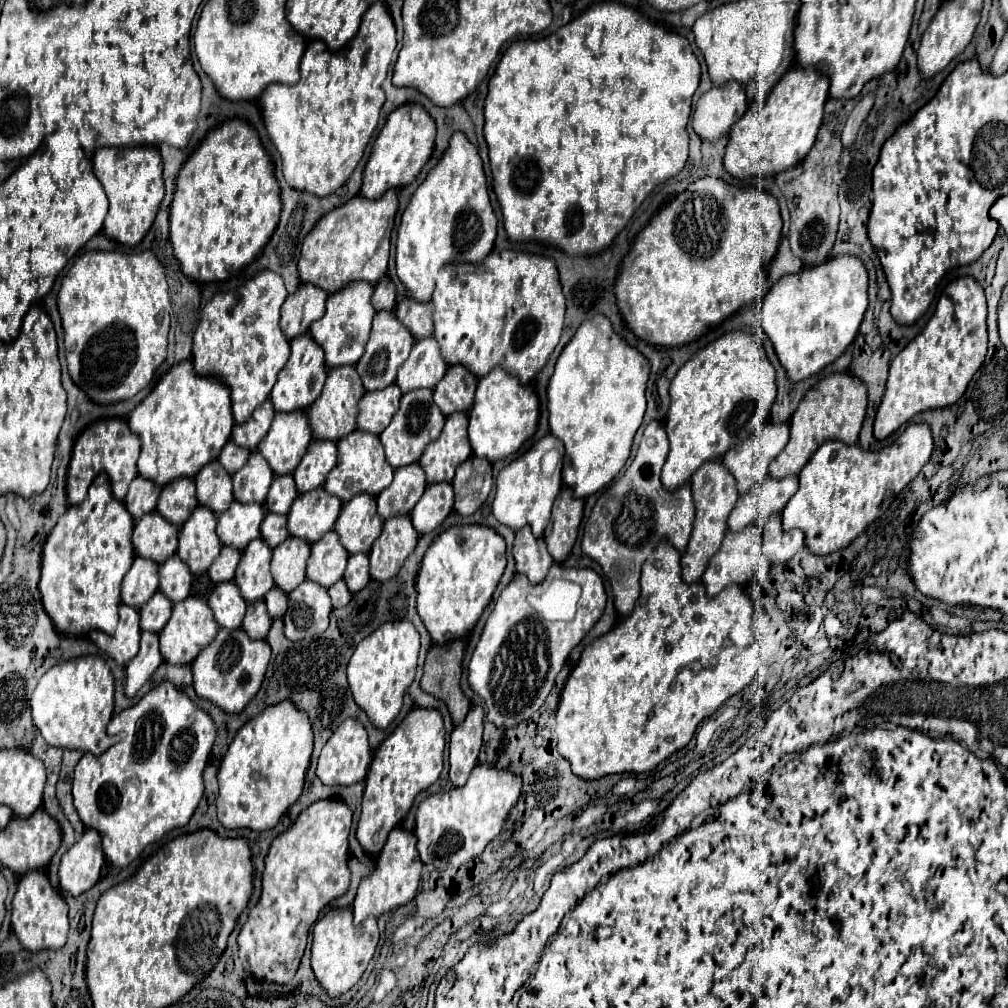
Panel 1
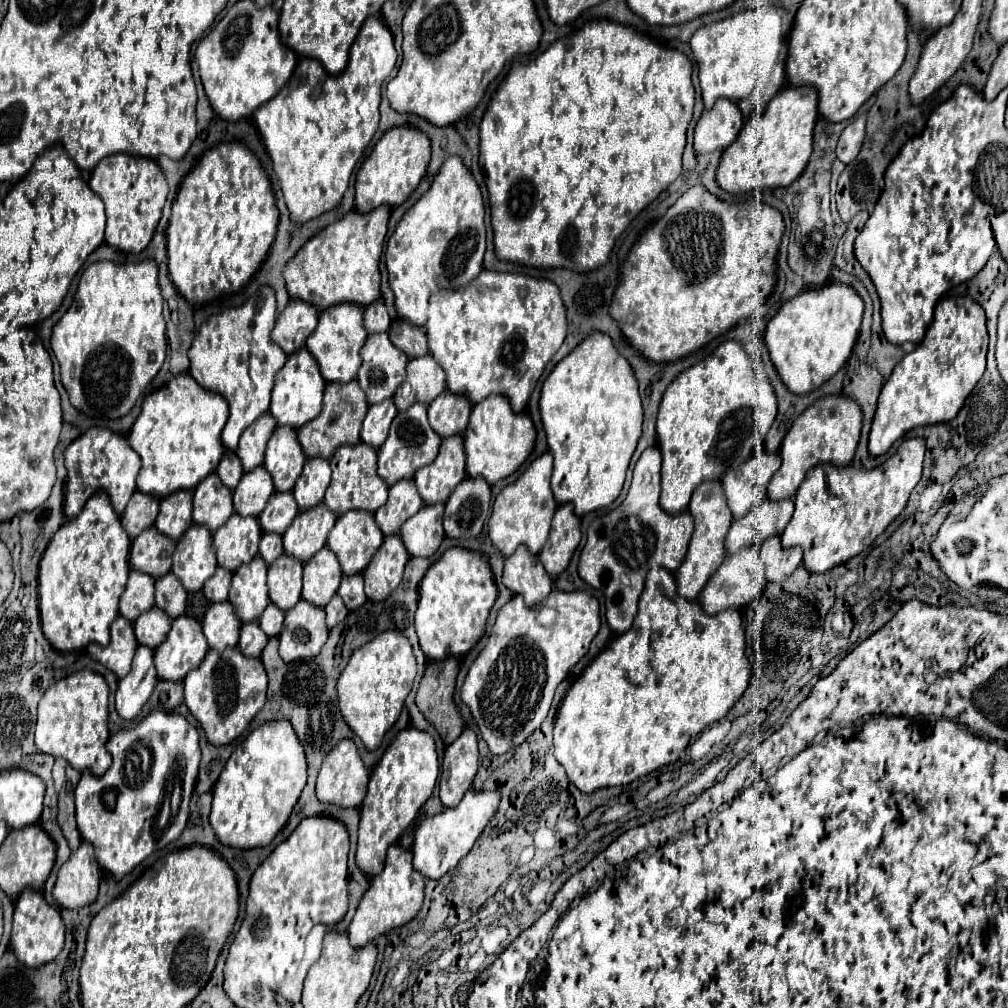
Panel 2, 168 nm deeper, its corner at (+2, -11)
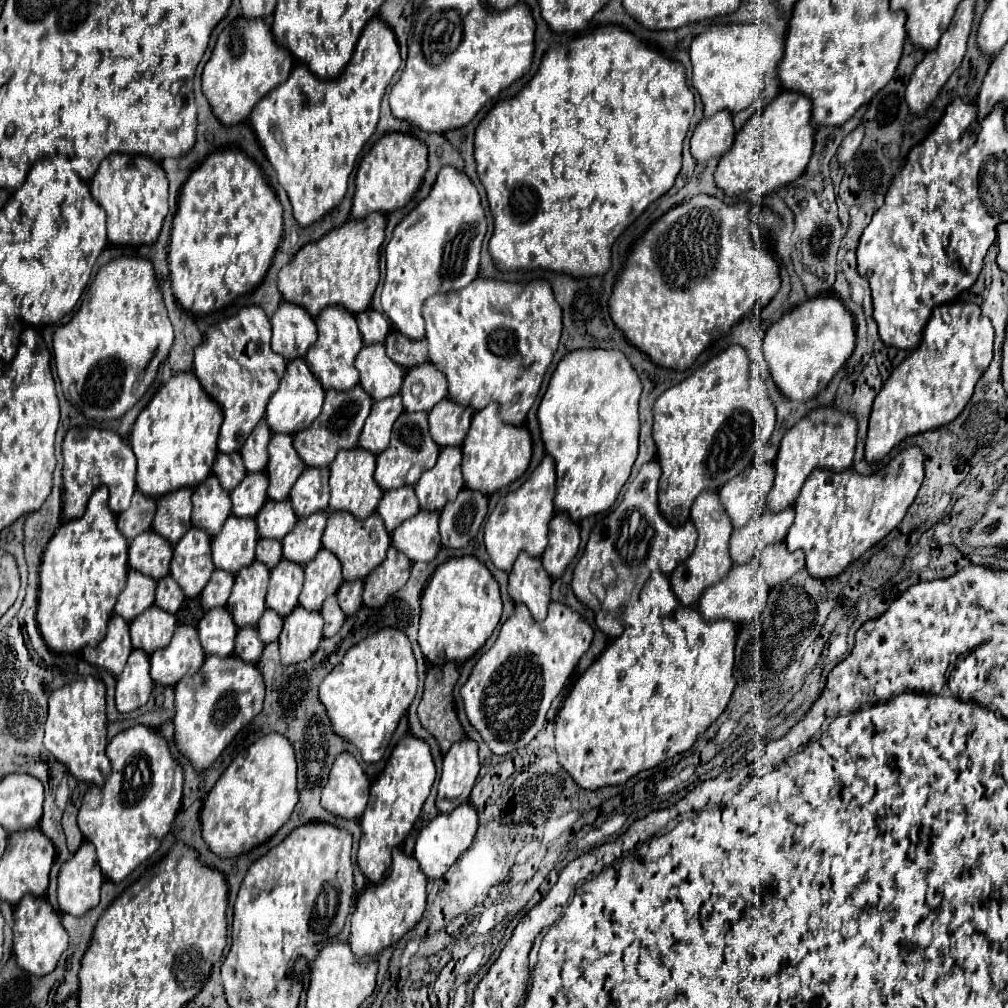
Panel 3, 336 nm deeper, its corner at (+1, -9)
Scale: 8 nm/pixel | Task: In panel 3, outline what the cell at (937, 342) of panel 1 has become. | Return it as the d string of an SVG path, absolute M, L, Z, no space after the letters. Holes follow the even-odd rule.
M951 301L937 305L923 329L923 343L891 373L873 401L865 461L881 461L905 437L951 423L969 403L975 383L993 359L993 325L979 305Z

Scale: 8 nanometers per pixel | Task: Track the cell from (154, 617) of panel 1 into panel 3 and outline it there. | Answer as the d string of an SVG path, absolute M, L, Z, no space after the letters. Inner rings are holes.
M153 605L151 609L145 609L137 619L131 621L129 625L131 645L151 655L153 651L169 645L175 627L177 627L175 617L171 613L163 613L163 609Z

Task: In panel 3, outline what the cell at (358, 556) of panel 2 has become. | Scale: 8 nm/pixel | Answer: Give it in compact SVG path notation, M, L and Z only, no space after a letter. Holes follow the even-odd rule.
M331 511L329 519L327 519L327 527L323 533L323 547L329 549L333 555L337 555L337 559L343 565L343 579L345 581L355 581L355 579L365 579L375 567L379 567L387 555L387 549L391 545L389 541L389 533L383 525L383 519L373 513L365 519L355 519L351 517L351 513L343 513L343 511Z

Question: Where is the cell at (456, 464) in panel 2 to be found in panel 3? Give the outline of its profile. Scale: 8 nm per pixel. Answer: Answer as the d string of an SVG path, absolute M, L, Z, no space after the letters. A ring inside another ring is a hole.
M445 447L439 453L435 467L425 471L415 485L419 507L427 511L441 511L445 503L453 501L463 489L461 449Z

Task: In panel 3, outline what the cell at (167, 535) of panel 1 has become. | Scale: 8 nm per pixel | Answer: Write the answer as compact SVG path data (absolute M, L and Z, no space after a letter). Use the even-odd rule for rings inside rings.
M145 531L129 543L129 567L153 577L169 575L169 563L173 557L173 547L167 539L155 531Z

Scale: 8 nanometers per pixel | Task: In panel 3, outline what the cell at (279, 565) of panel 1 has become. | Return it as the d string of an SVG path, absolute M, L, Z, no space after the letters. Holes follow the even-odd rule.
M281 559L281 563L271 569L271 581L267 589L265 603L269 609L287 617L297 607L297 597L303 585L303 567Z

